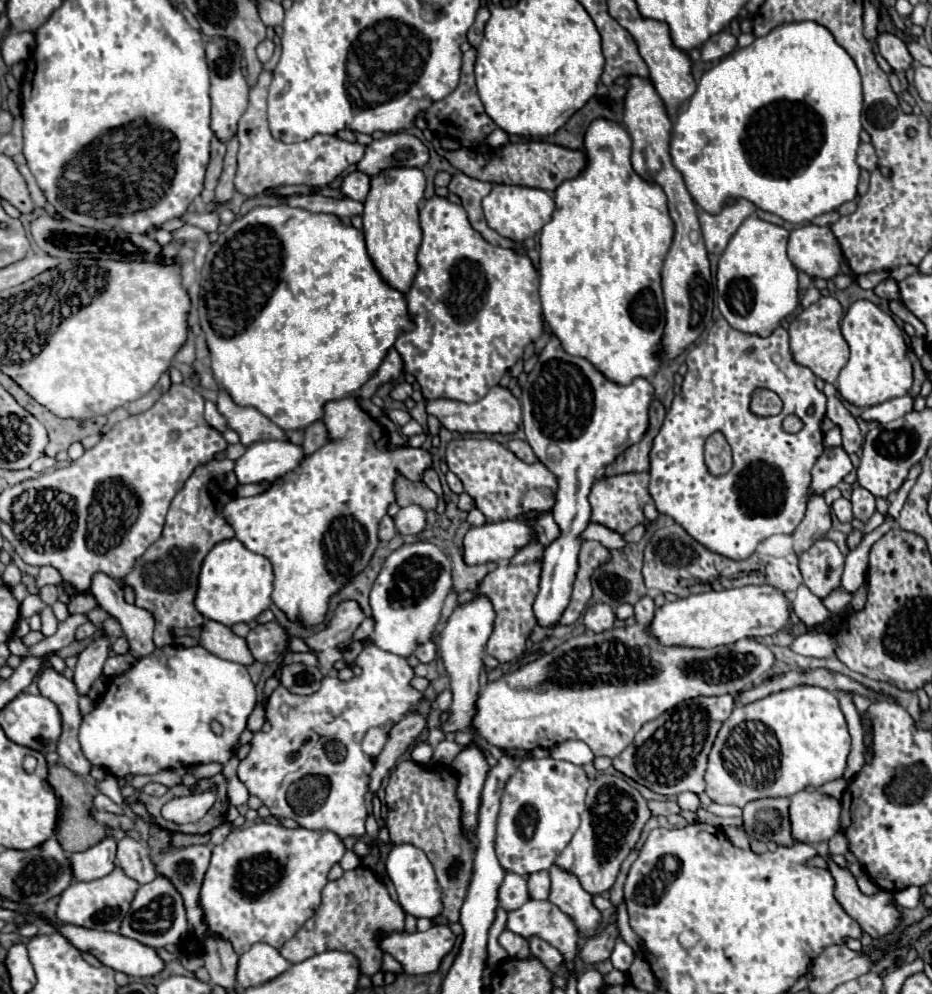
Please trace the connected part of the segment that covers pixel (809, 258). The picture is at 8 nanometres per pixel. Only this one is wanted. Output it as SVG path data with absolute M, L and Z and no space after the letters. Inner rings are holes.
M805 224L791 230L789 258L811 278L833 278L841 266L841 248L829 226Z

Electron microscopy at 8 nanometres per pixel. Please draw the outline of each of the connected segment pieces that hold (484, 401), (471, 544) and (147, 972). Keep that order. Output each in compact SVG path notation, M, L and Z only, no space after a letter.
M501 386L491 388L485 398L481 398L479 402L473 402L473 404L463 404L457 400L431 400L431 402L427 402L427 414L435 416L441 422L441 426L445 426L447 430L461 432L461 434L467 434L467 432L471 432L471 434L473 432L511 434L517 430L517 424L521 422L519 400L507 388L501 388Z
M507 520L497 524L485 524L471 528L463 538L463 562L467 566L477 564L503 564L515 556L537 532L519 520Z
M59 924L59 932L65 934L71 944L75 944L75 948L79 948L81 952L89 952L95 958L99 958L105 966L125 972L127 976L137 976L137 978L151 978L159 972L165 970L165 962L159 958L155 948L147 948L145 944L139 944L137 940L119 936L115 932L99 932L99 930L89 930L89 928L75 928L69 924Z

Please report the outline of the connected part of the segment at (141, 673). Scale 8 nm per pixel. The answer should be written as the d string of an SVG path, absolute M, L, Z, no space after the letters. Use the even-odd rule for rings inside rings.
M165 646L155 648L149 656L139 658L127 672L113 676L103 698L95 708L83 716L79 728L79 744L85 758L97 766L105 768L117 778L139 776L139 774L159 774L163 770L199 766L199 764L227 764L239 744L239 736L247 728L247 718L257 706L255 684L245 666L237 662L223 660L203 646L179 648ZM211 720L221 722L223 734L211 732Z

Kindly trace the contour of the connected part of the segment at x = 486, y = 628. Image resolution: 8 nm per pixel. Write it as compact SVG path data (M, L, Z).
M479 598L479 600L473 600L471 604L457 606L455 612L451 614L447 626L441 632L439 652L441 652L445 670L449 674L451 692L453 692L453 704L447 710L449 716L443 724L445 732L471 732L471 734L477 734L477 730L473 726L473 718L477 714L475 702L479 698L479 672L483 670L481 658L483 658L489 634L493 630L493 618L495 618L495 612L491 608L491 602L487 598Z

